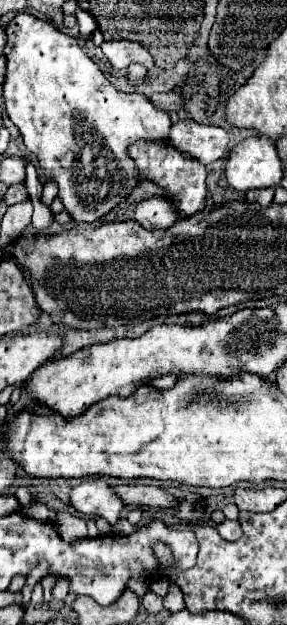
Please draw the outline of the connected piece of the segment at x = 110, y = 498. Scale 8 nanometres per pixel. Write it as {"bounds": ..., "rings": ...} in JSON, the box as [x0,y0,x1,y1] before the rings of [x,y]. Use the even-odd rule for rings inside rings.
{"bounds":[70,478,126,524],"rings":[[[88,478],[76,488],[72,488],[70,504],[82,514],[90,518],[102,516],[110,524],[116,524],[126,510],[126,504],[120,500],[114,488],[100,478]]]}

